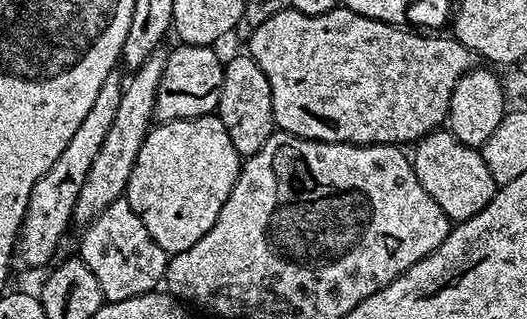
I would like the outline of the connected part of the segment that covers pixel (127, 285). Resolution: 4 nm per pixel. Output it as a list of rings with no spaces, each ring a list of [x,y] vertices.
[[[124,199],[108,203],[94,221],[85,226],[82,242],[76,250],[77,256],[96,275],[100,291],[106,301],[123,301],[132,299],[141,293],[157,290],[166,276],[168,255],[148,235],[148,227],[140,223],[140,215]]]

